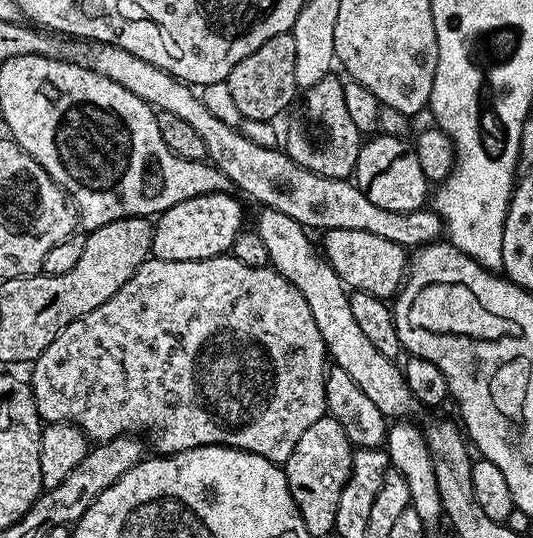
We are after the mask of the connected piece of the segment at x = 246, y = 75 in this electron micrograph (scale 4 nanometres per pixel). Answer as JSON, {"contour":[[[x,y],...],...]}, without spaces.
{"contour":[[[286,33],[274,36],[274,40],[266,40],[258,52],[250,52],[246,60],[238,60],[238,64],[234,64],[227,84],[243,119],[273,121],[297,101],[294,62],[294,40],[291,33]]]}

